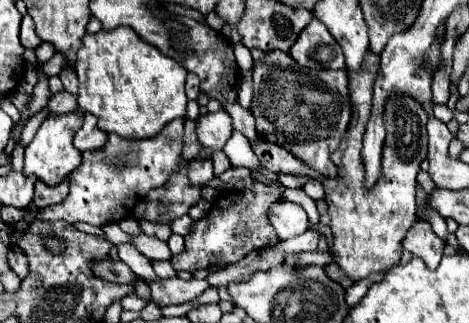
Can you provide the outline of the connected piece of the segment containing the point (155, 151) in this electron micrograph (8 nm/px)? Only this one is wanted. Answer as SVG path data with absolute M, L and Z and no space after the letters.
M184 119L170 121L156 137L144 141L128 141L124 137L108 135L100 151L84 151L82 163L70 173L70 193L60 205L38 211L36 221L66 221L70 225L84 221L96 227L120 221L120 215L132 215L136 197L144 197L150 189L162 187L176 171L182 151Z

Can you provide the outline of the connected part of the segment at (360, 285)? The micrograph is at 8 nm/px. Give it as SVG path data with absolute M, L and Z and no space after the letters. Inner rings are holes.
M375 273L370 275L370 277L366 277L366 279L360 279L360 281L356 281L348 291L346 291L346 303L350 305L350 307L354 307L364 295L366 295L366 291L368 291L368 287L372 285L372 283L380 282L384 278L384 273Z

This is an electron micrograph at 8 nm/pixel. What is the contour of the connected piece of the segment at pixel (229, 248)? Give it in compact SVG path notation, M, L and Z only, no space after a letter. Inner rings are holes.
M254 183L250 189L230 189L216 197L208 215L192 227L192 233L184 237L186 247L172 257L172 267L178 273L194 273L196 269L208 269L218 263L240 261L244 255L268 245L278 245L280 239L268 221L268 209L282 199L282 191L264 183Z

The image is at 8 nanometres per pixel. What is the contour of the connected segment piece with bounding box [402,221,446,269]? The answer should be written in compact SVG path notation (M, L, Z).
M416 221L410 229L406 239L402 241L404 249L408 249L414 257L420 257L428 269L436 269L440 259L442 259L442 251L444 251L444 241L432 231L430 223L426 221Z

